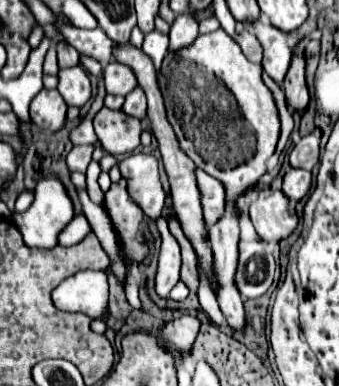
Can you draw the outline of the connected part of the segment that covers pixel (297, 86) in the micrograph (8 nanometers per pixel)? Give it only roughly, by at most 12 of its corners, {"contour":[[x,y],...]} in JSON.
{"contour":[[296,51],[284,79],[286,101],[296,111],[308,105],[302,51]]}

